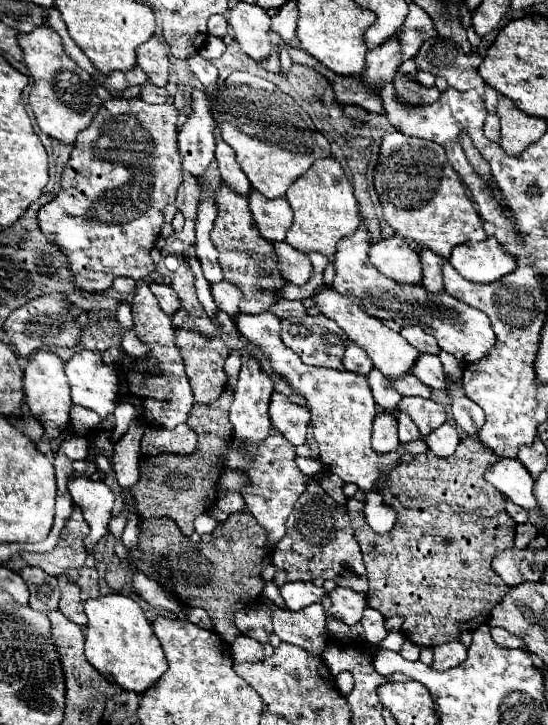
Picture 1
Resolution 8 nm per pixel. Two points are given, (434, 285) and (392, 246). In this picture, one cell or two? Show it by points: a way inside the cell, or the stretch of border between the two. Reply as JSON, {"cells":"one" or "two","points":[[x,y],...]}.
{"cells":"two","points":[[419,249],[420,262],[422,265],[422,281],[420,282],[420,284]]}

